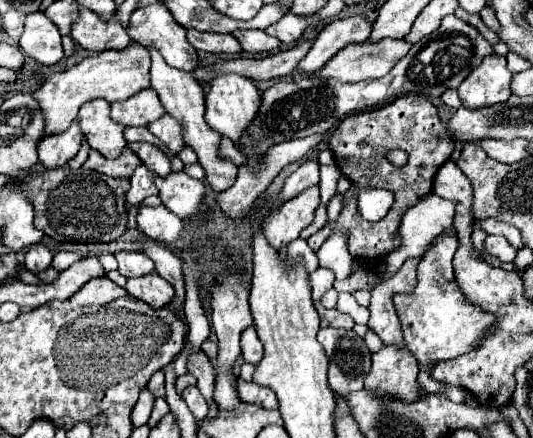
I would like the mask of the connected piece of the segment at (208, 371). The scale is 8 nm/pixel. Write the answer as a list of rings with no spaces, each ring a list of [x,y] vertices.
[[[196,351],[188,361],[188,371],[198,379],[196,387],[208,399],[208,405],[210,405],[208,417],[214,417],[214,413],[218,413],[218,407],[212,403],[212,391],[214,391],[214,365],[212,365],[212,361],[202,351]]]

